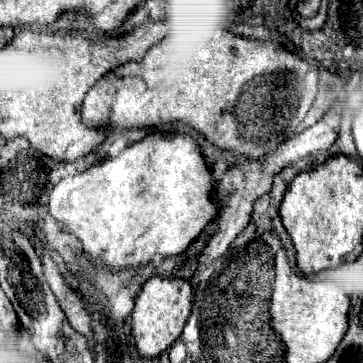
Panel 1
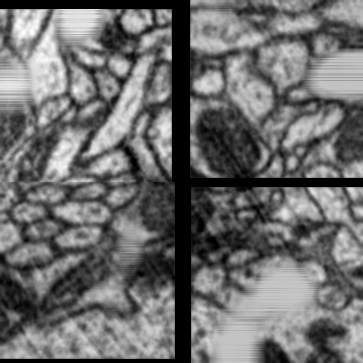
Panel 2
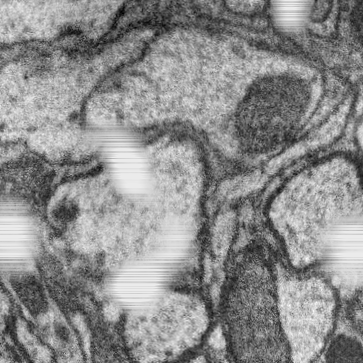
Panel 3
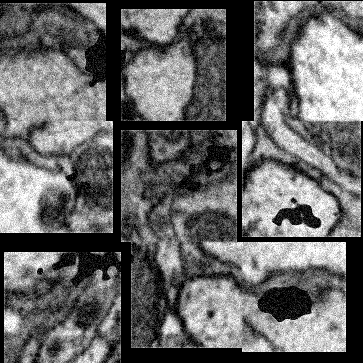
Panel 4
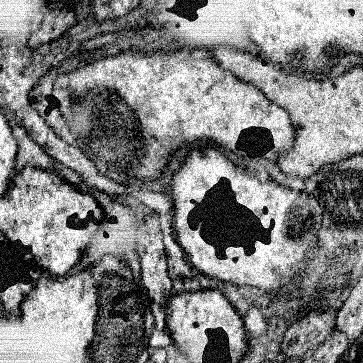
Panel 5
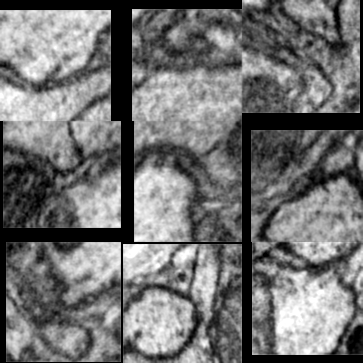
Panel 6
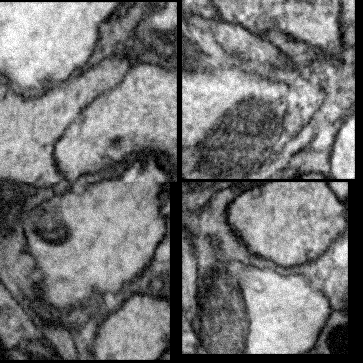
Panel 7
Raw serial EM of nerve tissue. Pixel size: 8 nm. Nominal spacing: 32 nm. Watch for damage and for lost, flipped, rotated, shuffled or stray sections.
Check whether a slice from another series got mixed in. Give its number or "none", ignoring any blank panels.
2

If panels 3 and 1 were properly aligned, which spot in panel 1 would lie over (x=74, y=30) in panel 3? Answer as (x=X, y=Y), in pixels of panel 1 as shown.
(x=75, y=21)

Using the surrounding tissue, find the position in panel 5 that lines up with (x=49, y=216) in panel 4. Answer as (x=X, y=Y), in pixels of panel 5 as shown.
(x=297, y=228)

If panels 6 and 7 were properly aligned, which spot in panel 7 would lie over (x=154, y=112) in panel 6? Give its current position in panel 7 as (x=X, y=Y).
(x=144, y=101)

